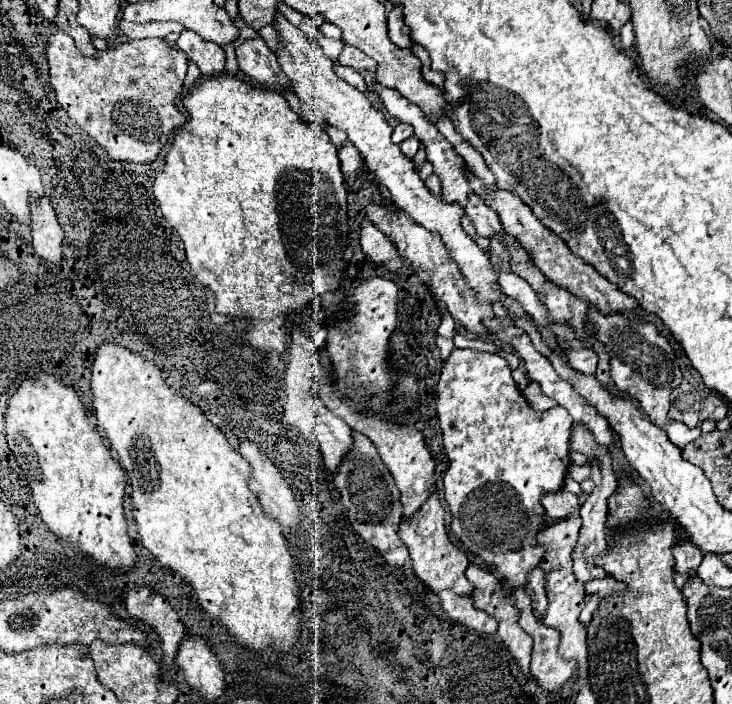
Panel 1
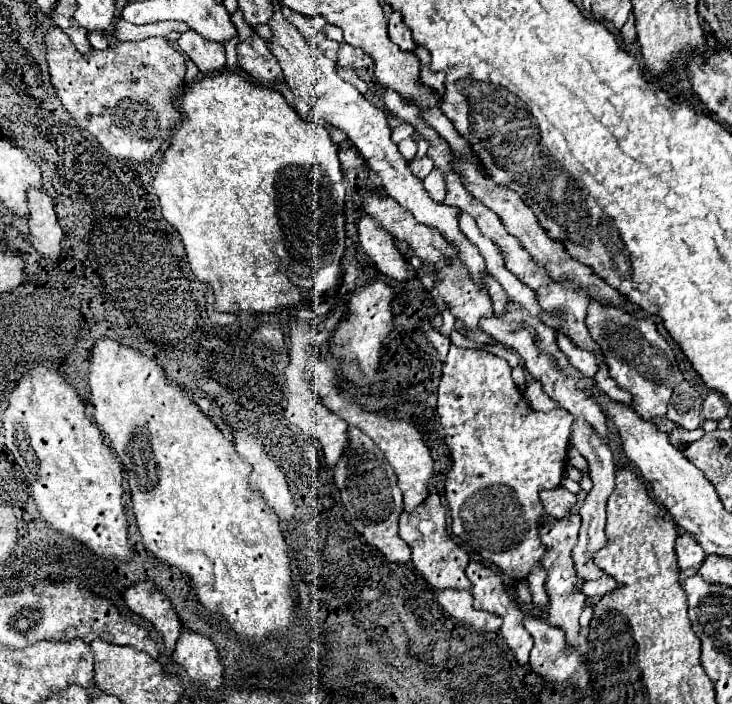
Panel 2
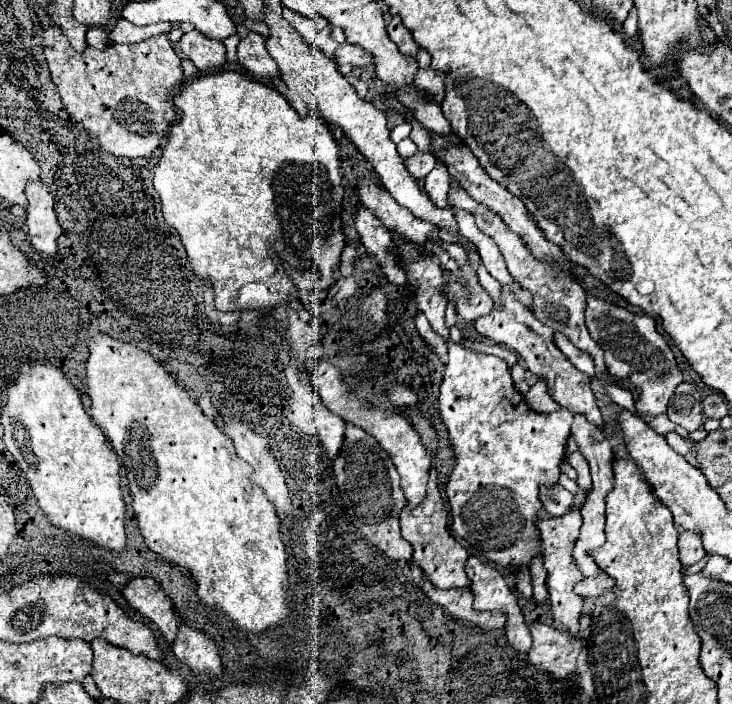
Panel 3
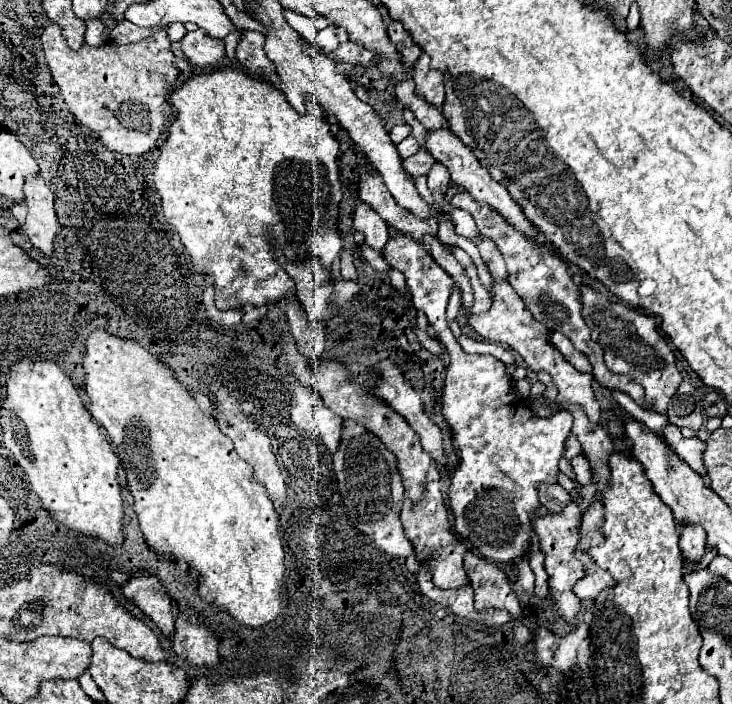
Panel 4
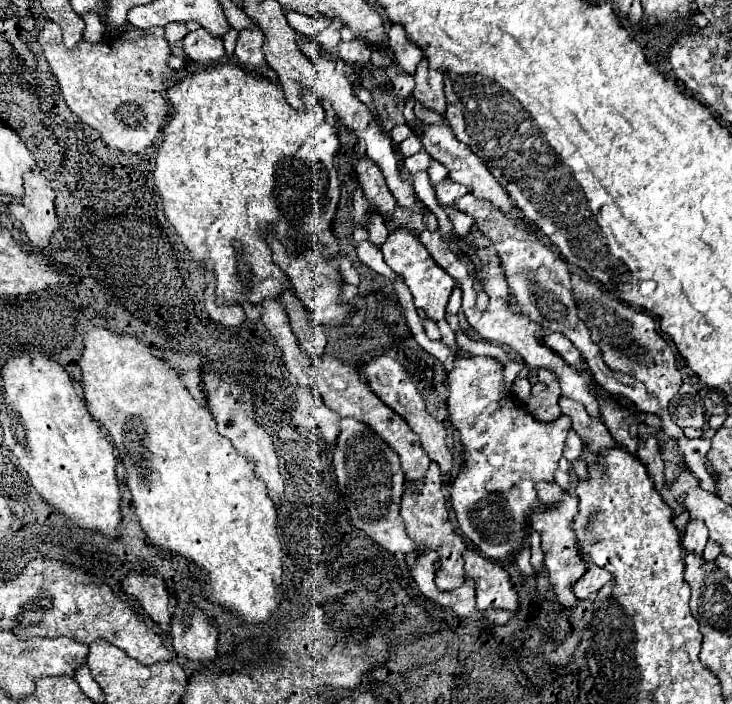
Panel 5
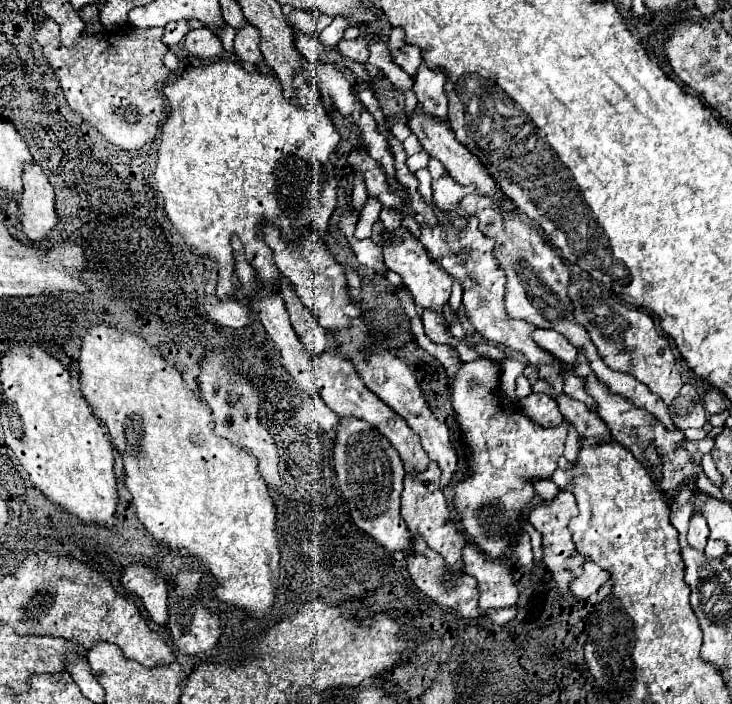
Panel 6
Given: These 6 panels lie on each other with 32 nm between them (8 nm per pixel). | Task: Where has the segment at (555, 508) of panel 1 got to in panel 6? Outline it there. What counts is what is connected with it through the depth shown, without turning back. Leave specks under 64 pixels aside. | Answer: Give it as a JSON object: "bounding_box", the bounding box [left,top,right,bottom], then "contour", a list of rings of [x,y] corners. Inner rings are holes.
{"bounding_box":[534,480,560,502],"contour":[[[540,480],[534,488],[542,502],[552,502],[552,496],[556,496],[556,492],[560,492],[560,488],[552,480]]]}

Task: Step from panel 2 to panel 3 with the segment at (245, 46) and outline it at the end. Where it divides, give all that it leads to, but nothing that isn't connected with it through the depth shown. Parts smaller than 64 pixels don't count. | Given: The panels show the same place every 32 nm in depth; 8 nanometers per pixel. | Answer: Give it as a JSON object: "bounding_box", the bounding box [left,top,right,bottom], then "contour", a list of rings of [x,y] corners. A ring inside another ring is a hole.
{"bounding_box":[238,32,280,80],"contour":[[[250,32],[244,40],[240,40],[238,62],[248,74],[258,80],[280,78],[280,68],[276,68],[276,62],[268,56],[266,40],[256,32]]]}

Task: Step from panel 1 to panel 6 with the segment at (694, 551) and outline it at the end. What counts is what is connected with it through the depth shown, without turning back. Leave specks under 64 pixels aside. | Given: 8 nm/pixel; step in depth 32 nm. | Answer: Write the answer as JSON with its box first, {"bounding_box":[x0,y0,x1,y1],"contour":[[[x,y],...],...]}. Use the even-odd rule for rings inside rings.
{"bounding_box":[686,514,710,550],"contour":[[[700,514],[692,516],[692,518],[690,518],[688,536],[686,536],[688,546],[690,546],[690,548],[696,548],[696,550],[704,550],[706,540],[708,540],[708,534],[710,534],[710,532],[708,532],[708,524],[706,524],[706,520],[704,520]]]}

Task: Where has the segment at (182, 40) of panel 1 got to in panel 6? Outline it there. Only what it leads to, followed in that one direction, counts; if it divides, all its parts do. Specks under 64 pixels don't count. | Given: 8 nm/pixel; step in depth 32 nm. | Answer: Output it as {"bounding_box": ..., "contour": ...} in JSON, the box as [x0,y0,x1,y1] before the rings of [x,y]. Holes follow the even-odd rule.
{"bounding_box":[184,28,224,60],"contour":[[[198,28],[190,30],[184,38],[184,46],[190,52],[190,56],[200,58],[200,60],[210,60],[210,58],[220,58],[224,54],[222,42],[218,36],[214,36],[208,28]]]}

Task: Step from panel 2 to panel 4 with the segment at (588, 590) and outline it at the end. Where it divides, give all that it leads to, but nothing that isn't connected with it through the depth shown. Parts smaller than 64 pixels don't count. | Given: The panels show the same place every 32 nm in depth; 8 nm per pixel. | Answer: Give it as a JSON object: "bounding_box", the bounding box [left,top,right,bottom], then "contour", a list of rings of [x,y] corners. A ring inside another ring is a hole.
{"bounding_box":[574,568,614,600],"contour":[[[596,568],[594,574],[584,576],[582,580],[576,582],[574,594],[576,594],[578,598],[582,598],[582,600],[586,600],[586,598],[596,598],[596,596],[598,596],[604,588],[608,588],[610,584],[614,584],[612,576],[610,576],[606,570]]]}

